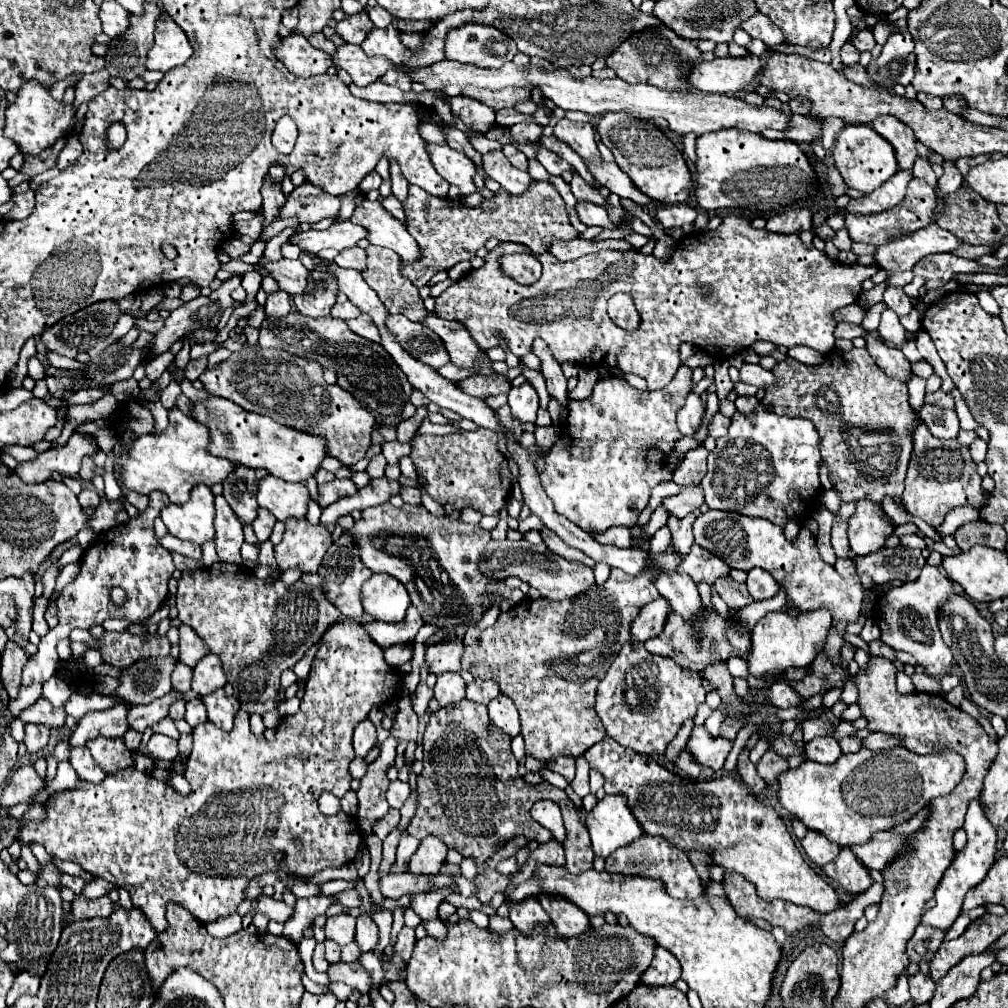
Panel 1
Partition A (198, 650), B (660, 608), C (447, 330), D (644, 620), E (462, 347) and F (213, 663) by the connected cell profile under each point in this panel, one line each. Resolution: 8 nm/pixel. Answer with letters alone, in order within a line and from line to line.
A
B D
C E
F

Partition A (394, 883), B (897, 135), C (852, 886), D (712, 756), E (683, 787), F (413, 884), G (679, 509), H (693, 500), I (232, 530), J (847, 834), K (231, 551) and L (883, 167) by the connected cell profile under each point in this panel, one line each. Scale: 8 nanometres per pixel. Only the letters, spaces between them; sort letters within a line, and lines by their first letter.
A F
B
C
D
E
G H
I K
J
L

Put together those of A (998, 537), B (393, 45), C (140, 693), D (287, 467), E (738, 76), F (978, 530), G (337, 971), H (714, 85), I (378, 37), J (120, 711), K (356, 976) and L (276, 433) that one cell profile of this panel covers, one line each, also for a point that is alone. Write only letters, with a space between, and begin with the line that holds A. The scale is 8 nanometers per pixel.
A F
B I
C
D L
E H
G K
J

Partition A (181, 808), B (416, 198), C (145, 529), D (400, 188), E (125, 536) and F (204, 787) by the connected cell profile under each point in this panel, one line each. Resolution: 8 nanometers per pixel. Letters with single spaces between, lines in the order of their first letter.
A F
B
C E
D

